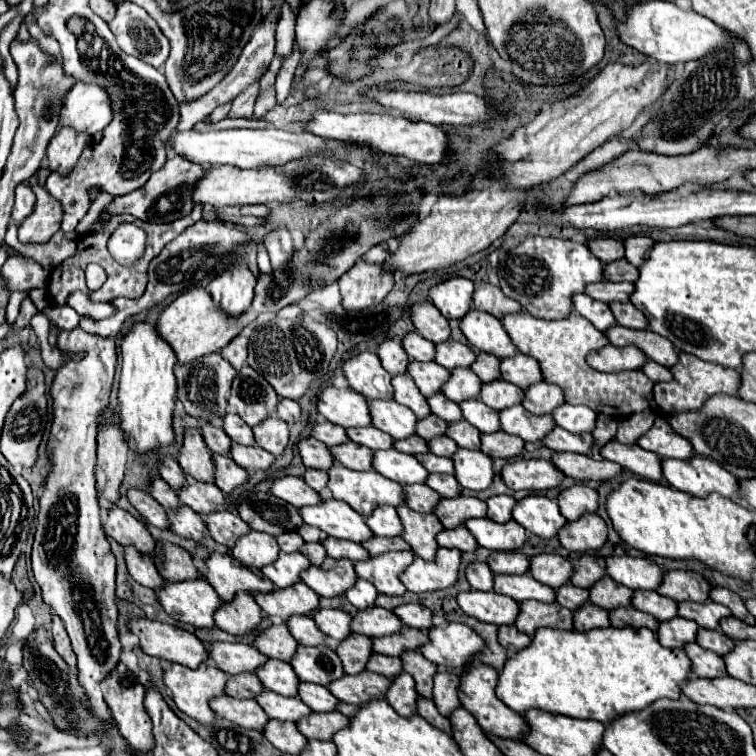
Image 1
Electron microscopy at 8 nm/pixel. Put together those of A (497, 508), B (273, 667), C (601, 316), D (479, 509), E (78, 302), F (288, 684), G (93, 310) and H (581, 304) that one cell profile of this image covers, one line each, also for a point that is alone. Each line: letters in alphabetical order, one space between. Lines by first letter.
A
B F
C H
D
E G

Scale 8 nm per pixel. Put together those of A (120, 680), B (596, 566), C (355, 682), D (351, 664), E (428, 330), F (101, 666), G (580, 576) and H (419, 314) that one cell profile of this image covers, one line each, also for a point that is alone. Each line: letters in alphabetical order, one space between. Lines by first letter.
A
B G
C
D
E H
F

